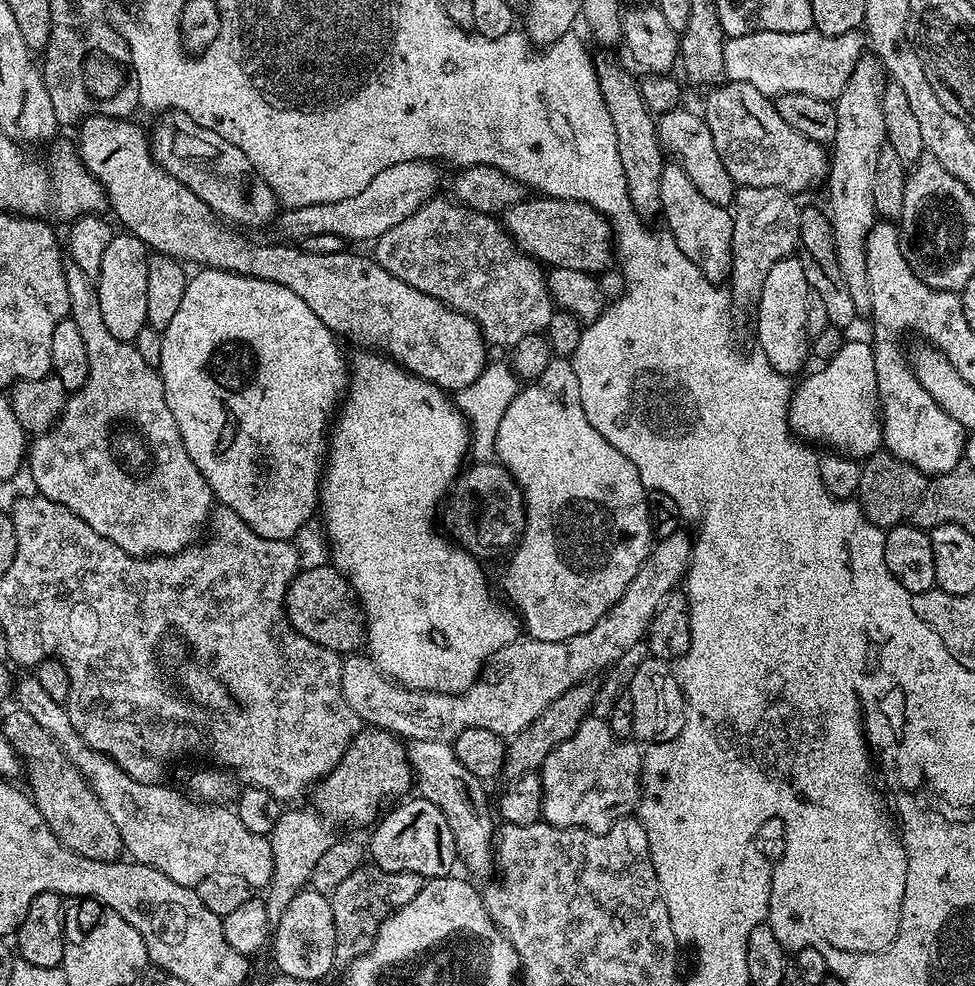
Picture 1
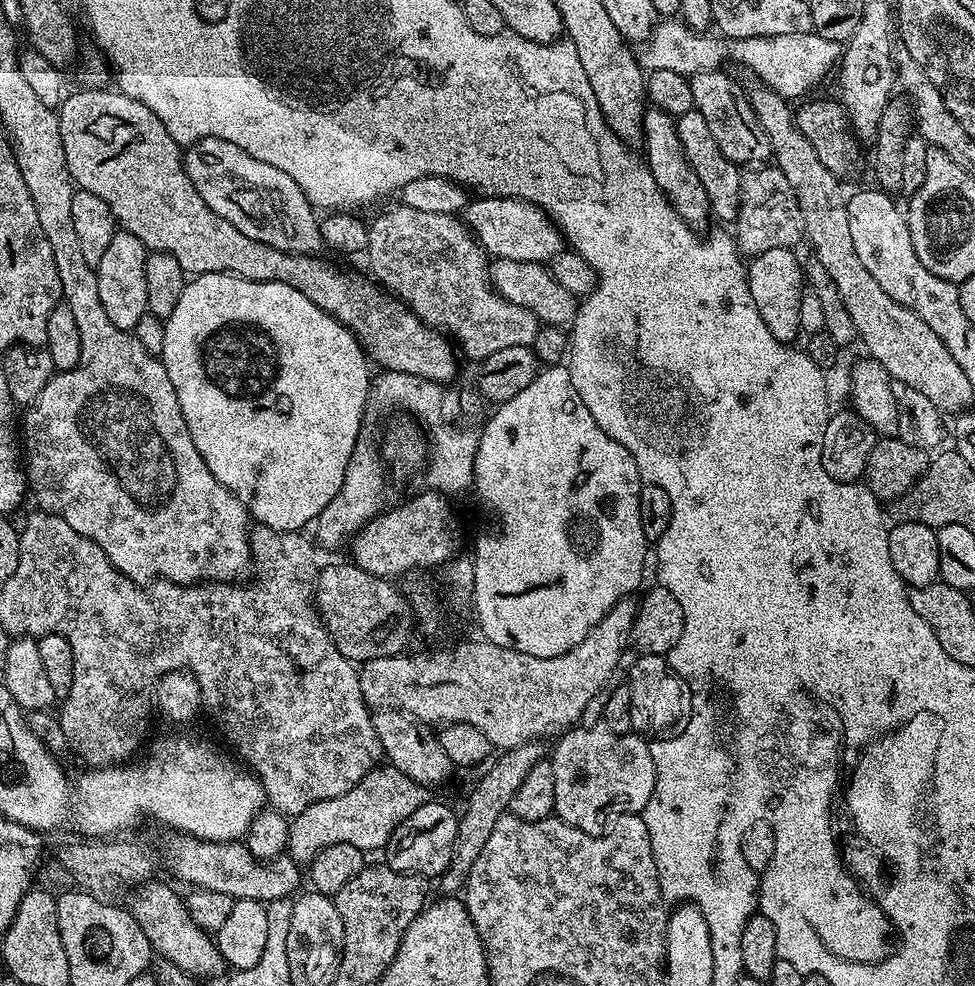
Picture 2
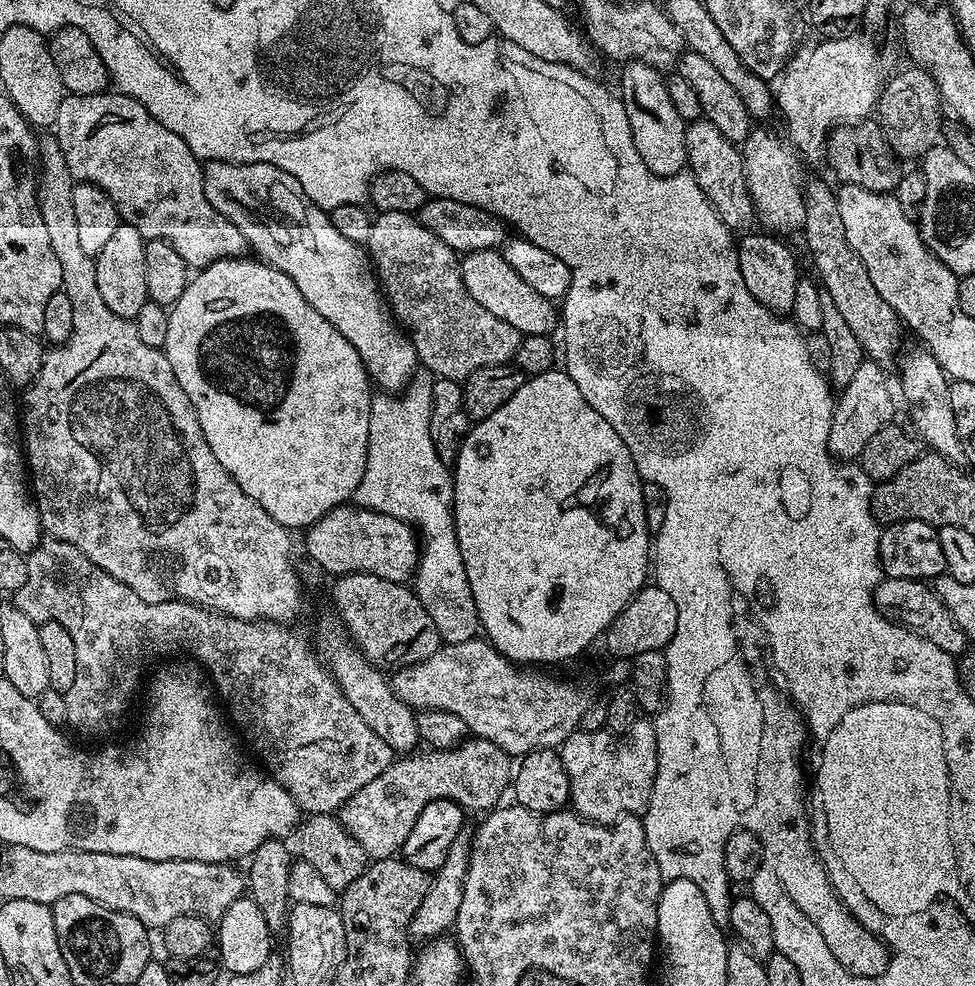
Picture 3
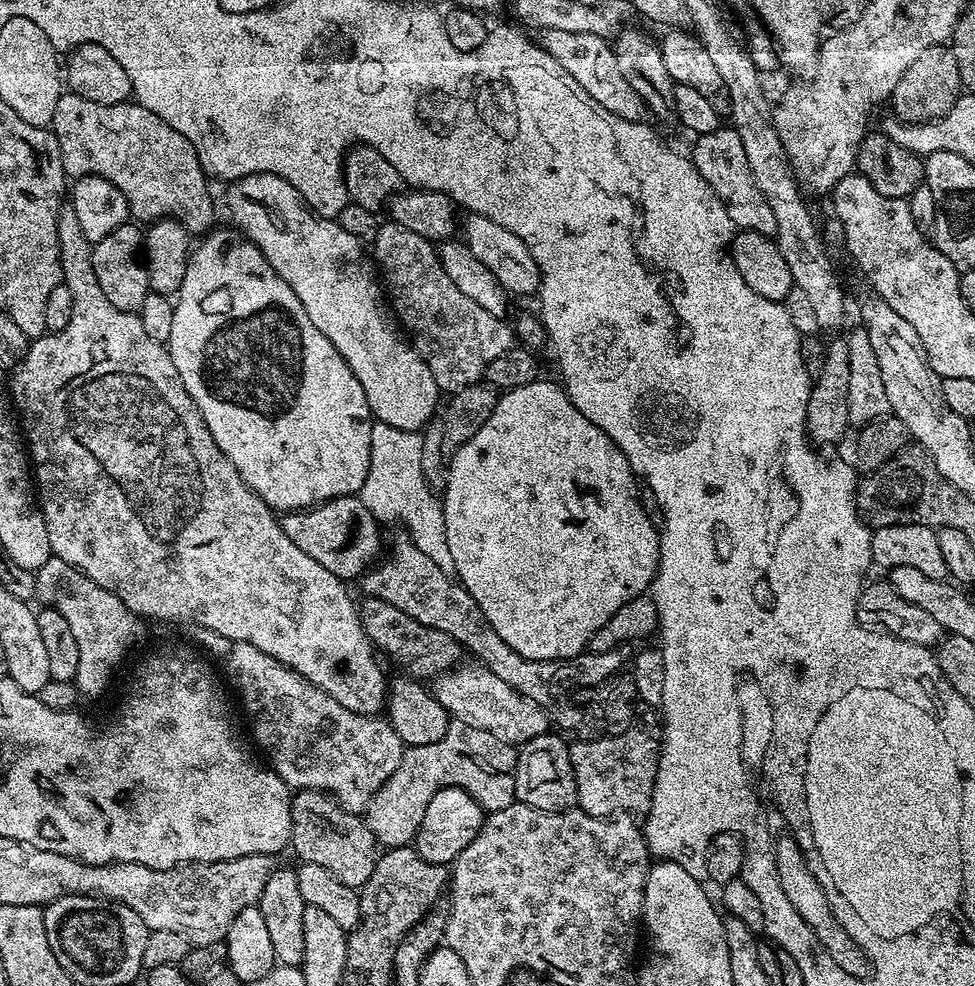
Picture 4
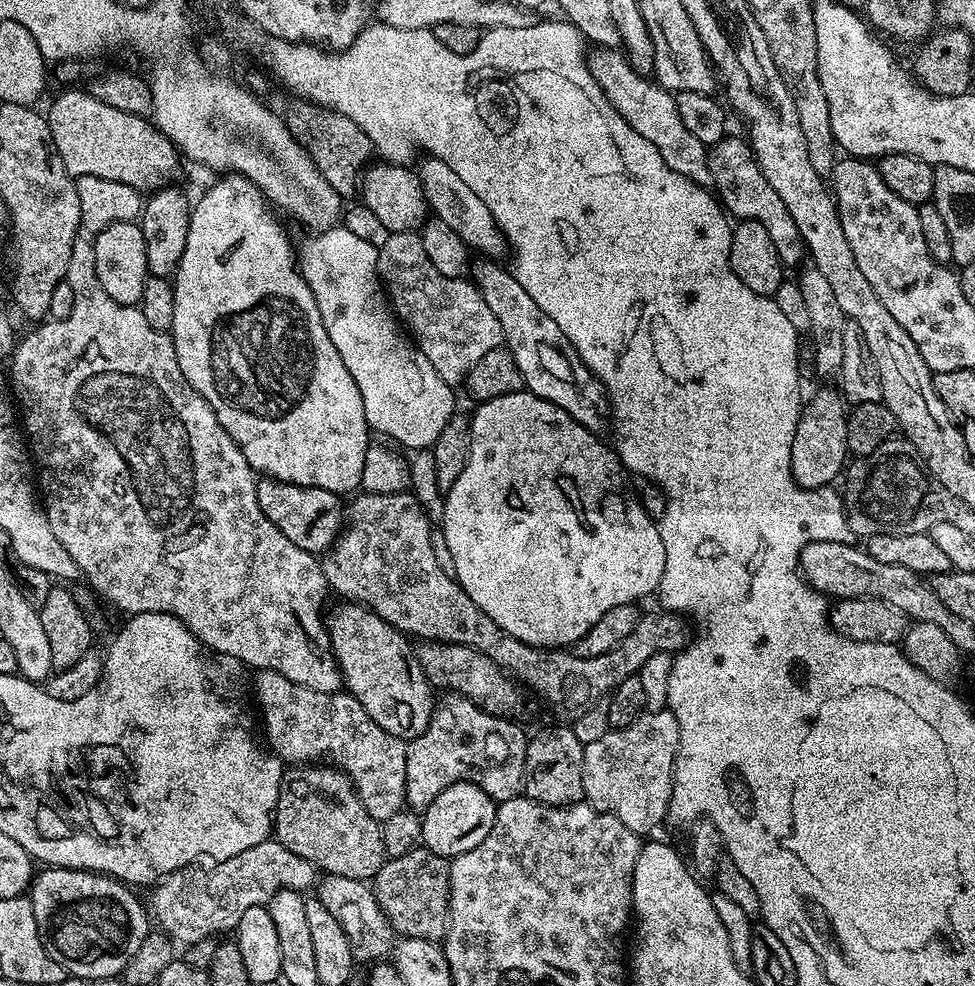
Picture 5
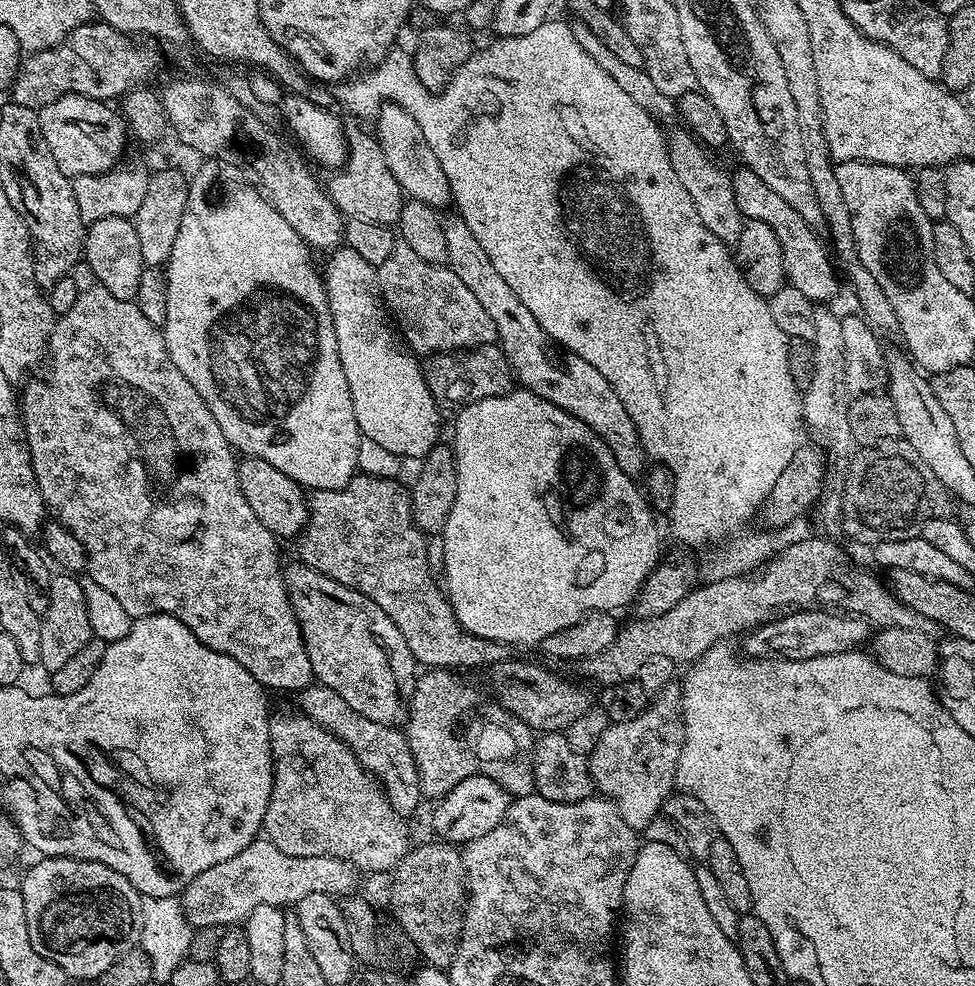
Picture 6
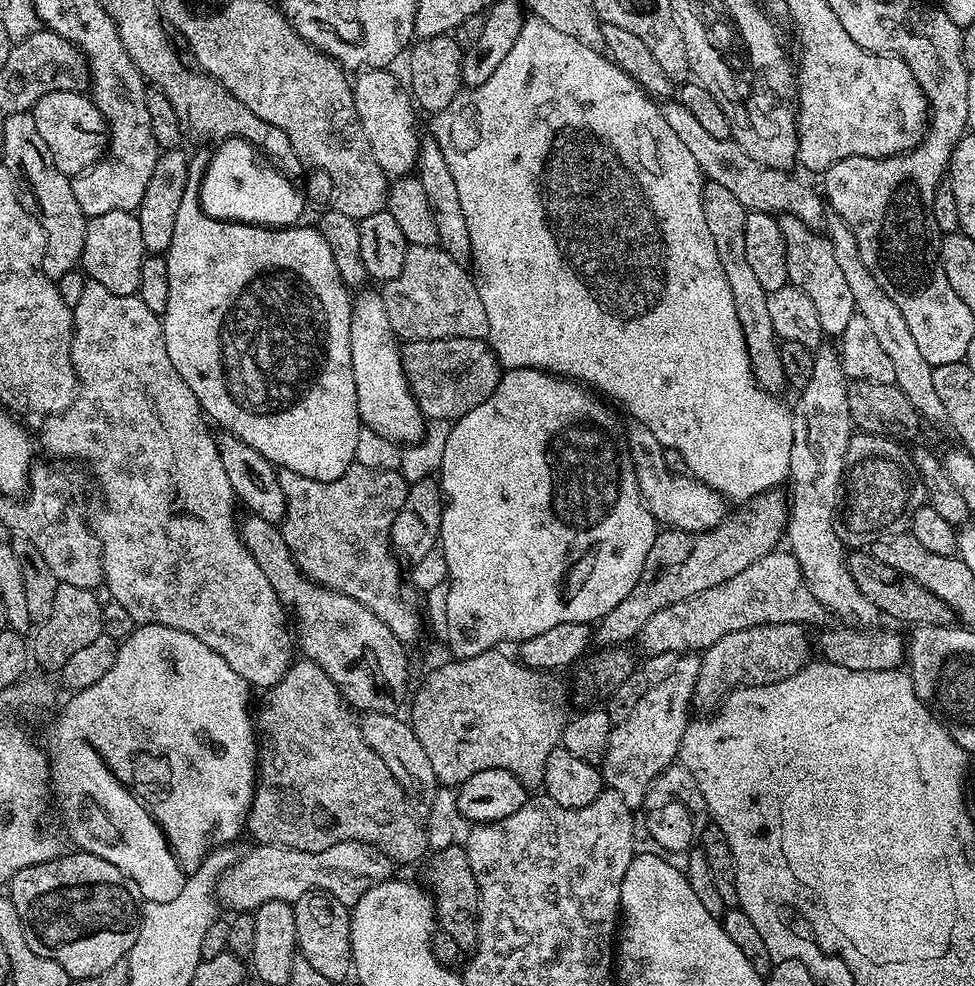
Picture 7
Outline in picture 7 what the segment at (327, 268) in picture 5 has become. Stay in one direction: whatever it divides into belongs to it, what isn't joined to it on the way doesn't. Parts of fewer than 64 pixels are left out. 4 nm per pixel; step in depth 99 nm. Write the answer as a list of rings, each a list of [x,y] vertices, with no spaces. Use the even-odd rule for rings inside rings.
[[[361,291],[353,299],[350,322],[350,362],[354,366],[360,423],[384,440],[393,440],[399,446],[411,446],[424,436],[426,419],[403,373],[402,344],[390,326],[390,318],[386,318],[383,295],[379,291],[368,291]]]

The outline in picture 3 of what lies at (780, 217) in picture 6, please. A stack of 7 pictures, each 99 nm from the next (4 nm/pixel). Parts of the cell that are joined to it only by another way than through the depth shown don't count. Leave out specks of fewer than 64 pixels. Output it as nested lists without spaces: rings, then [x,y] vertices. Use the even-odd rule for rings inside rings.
[[[703,118],[691,121],[685,127],[684,133],[686,134],[688,168],[698,182],[698,186],[702,186],[702,194],[706,194],[718,218],[722,218],[722,222],[732,233],[747,233],[757,223],[757,218],[756,207],[752,205],[750,190],[746,184],[741,149],[733,141],[727,140],[722,130],[718,130],[718,126],[714,126]]]

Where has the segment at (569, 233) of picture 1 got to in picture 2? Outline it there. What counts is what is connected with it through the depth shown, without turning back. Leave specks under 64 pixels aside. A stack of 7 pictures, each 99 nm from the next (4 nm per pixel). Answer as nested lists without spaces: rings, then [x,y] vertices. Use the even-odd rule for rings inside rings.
[[[509,196],[472,198],[462,211],[462,219],[481,248],[497,260],[551,262],[566,248],[563,232],[552,223],[548,213],[525,200],[515,200]]]

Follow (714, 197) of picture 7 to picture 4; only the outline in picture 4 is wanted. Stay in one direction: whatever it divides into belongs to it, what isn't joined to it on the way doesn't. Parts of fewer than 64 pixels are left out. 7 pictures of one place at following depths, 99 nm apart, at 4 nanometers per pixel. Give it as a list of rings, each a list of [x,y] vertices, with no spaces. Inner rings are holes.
[[[550,30],[544,32],[539,37],[538,43],[544,48],[550,58],[554,58],[610,114],[614,114],[620,120],[643,121],[646,116],[644,103],[635,90],[622,78],[622,73],[618,67],[618,58],[616,57],[615,47],[605,37],[598,34],[586,34],[585,32],[571,32],[570,30]]]

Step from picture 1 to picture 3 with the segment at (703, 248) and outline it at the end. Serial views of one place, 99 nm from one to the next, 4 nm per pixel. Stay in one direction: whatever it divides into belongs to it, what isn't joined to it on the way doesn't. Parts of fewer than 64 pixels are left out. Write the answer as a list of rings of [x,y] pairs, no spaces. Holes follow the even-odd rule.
[[[637,60],[627,61],[620,72],[620,89],[618,95],[624,101],[626,118],[630,122],[630,130],[634,134],[634,146],[638,146],[638,154],[642,154],[642,162],[654,174],[673,176],[688,168],[686,154],[686,122],[682,114],[670,102],[670,90],[665,73],[658,68],[651,68]]]

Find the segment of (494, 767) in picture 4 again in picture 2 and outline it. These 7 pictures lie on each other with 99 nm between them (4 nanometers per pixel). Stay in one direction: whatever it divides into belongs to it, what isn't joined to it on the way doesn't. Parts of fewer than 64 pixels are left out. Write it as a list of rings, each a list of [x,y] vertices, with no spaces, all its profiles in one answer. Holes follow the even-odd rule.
[[[377,766],[366,773],[362,782],[346,790],[346,794],[314,802],[314,806],[306,806],[306,810],[291,817],[287,855],[297,864],[308,866],[326,846],[349,844],[365,854],[371,854],[375,848],[383,849],[396,827],[406,818],[410,818],[410,814],[414,814],[418,806],[426,803],[424,792],[425,785],[414,782],[414,778],[406,778],[406,774],[398,769]]]

